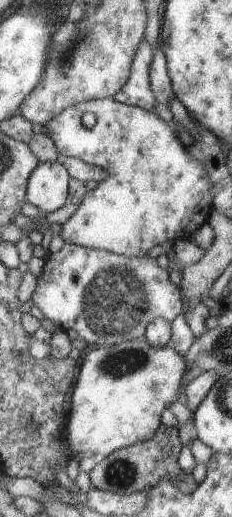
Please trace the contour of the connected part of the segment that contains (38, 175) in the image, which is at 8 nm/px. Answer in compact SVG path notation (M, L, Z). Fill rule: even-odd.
M58 161L39 163L32 171L26 187L26 199L48 215L68 201L70 174Z

